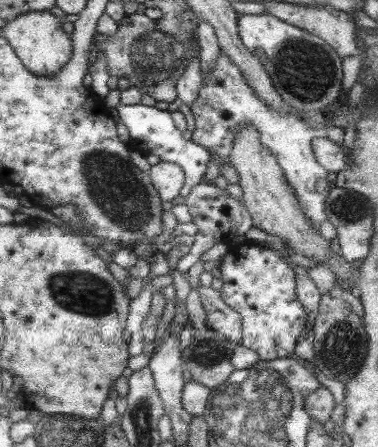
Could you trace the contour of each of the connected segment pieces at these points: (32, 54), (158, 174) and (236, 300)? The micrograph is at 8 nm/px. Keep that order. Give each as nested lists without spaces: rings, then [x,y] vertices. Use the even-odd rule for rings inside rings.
[[[49,11],[29,12],[17,19],[6,21],[1,26],[1,36],[12,45],[25,68],[37,76],[56,75],[72,56],[71,42],[62,28],[62,20],[51,15]]]
[[[159,161],[150,166],[147,173],[151,177],[156,191],[160,192],[161,200],[165,200],[167,203],[178,196],[181,187],[184,186],[184,171],[178,164]]]
[[[246,242],[240,245],[236,245],[229,243],[226,254],[219,260],[218,268],[219,273],[221,273],[220,280],[223,282],[223,284],[221,284],[221,292],[219,297],[221,297],[221,301],[223,301],[223,303],[227,303],[229,308],[235,309],[237,314],[239,314],[241,317],[242,338],[240,345],[253,350],[258,355],[260,361],[284,360],[293,356],[297,339],[305,331],[305,320],[307,320],[307,316],[305,316],[305,312],[303,312],[301,304],[295,300],[295,280],[293,280],[293,270],[291,270],[291,268],[289,268],[289,266],[283,262],[281,254],[277,254],[277,252],[269,250],[266,244]]]

